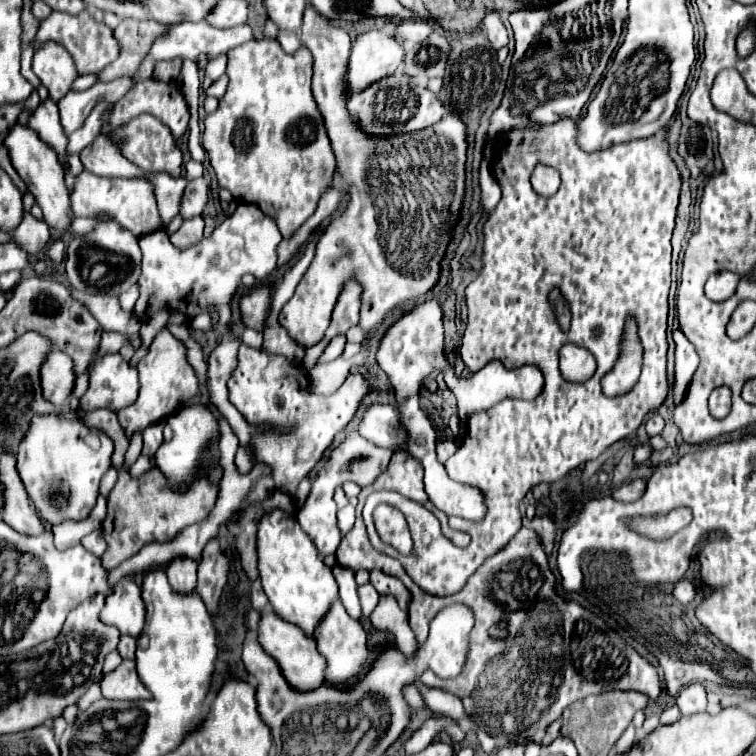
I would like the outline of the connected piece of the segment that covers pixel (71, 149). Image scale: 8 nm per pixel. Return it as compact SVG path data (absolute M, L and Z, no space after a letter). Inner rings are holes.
M101 101L95 105L95 109L89 113L89 117L85 119L83 127L77 129L75 133L69 135L69 147L67 147L67 153L81 153L81 149L85 149L87 145L91 145L97 137L99 137L99 131L101 131L101 125L103 125L103 115L107 111L111 103L107 101Z

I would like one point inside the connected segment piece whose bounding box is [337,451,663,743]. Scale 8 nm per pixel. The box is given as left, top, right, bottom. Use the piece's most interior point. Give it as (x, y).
(514, 674)

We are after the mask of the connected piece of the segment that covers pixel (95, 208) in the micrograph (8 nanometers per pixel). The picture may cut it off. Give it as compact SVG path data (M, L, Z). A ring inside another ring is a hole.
M83 171L73 185L73 193L71 193L71 205L73 205L73 213L75 217L101 217L105 215L107 221L115 221L121 227L133 231L137 237L143 237L147 233L155 233L159 229L165 229L165 223L157 211L157 201L153 195L153 185L145 179L125 179L125 177L99 177L88 171Z

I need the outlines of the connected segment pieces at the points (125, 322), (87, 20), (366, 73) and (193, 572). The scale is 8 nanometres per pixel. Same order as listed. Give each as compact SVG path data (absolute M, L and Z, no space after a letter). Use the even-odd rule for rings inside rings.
M71 288L71 295L87 305L105 331L119 331L133 337L139 333L141 321L133 317L133 313L125 313L115 295L89 295L74 288Z
M83 9L79 15L53 11L45 21L41 21L35 41L41 43L41 41L47 41L49 37L53 37L53 41L61 41L61 45L65 45L65 49L69 49L69 53L75 59L79 75L101 73L109 63L113 63L119 57L119 43L113 37L113 31L107 25L97 23L87 9Z
M369 31L359 35L351 47L345 73L347 95L355 95L371 83L395 73L403 63L403 55L403 45L391 33Z
M177 557L167 565L165 573L175 593L191 593L197 587L197 561L189 557Z

